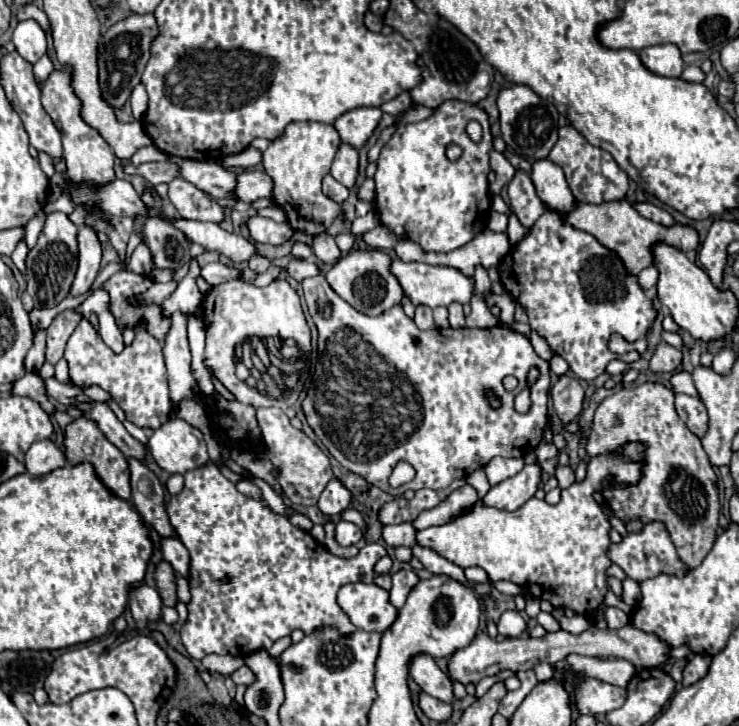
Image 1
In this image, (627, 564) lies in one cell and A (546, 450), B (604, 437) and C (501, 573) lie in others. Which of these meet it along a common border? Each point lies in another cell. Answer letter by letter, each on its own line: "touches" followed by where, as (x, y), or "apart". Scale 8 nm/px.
A: apart
B: touches (671, 541)
C: touches (608, 555)

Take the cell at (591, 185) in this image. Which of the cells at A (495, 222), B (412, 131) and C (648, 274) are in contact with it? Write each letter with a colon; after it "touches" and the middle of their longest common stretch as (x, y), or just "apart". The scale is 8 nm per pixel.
A: apart
B: apart
C: apart

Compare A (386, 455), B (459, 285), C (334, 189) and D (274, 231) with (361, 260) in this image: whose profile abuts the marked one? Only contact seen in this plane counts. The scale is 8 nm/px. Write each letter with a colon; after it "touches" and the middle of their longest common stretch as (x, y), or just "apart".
A: touches (351, 305)
B: touches (397, 277)
C: apart
D: apart

